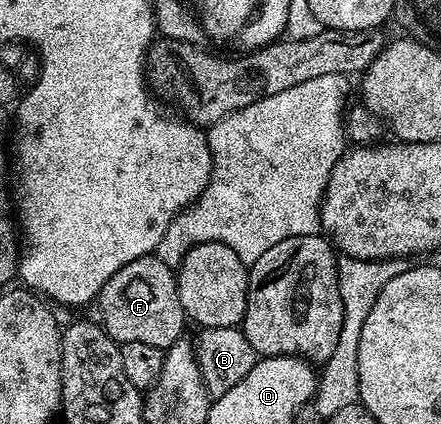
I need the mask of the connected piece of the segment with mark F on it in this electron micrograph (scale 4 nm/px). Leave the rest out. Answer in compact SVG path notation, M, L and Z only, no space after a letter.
M154 254L124 264L110 277L99 292L96 306L102 309L100 325L109 338L121 344L132 341L154 345L165 352L182 337L182 329L188 326L184 308L180 304L180 292L175 267L164 264Z

